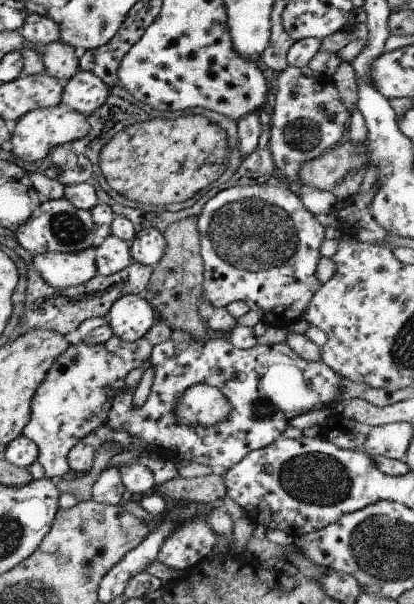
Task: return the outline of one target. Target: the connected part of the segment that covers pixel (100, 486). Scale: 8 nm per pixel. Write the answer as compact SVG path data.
M122 465L107 467L101 471L91 487L91 500L94 503L118 505L126 492L120 483L119 469Z

